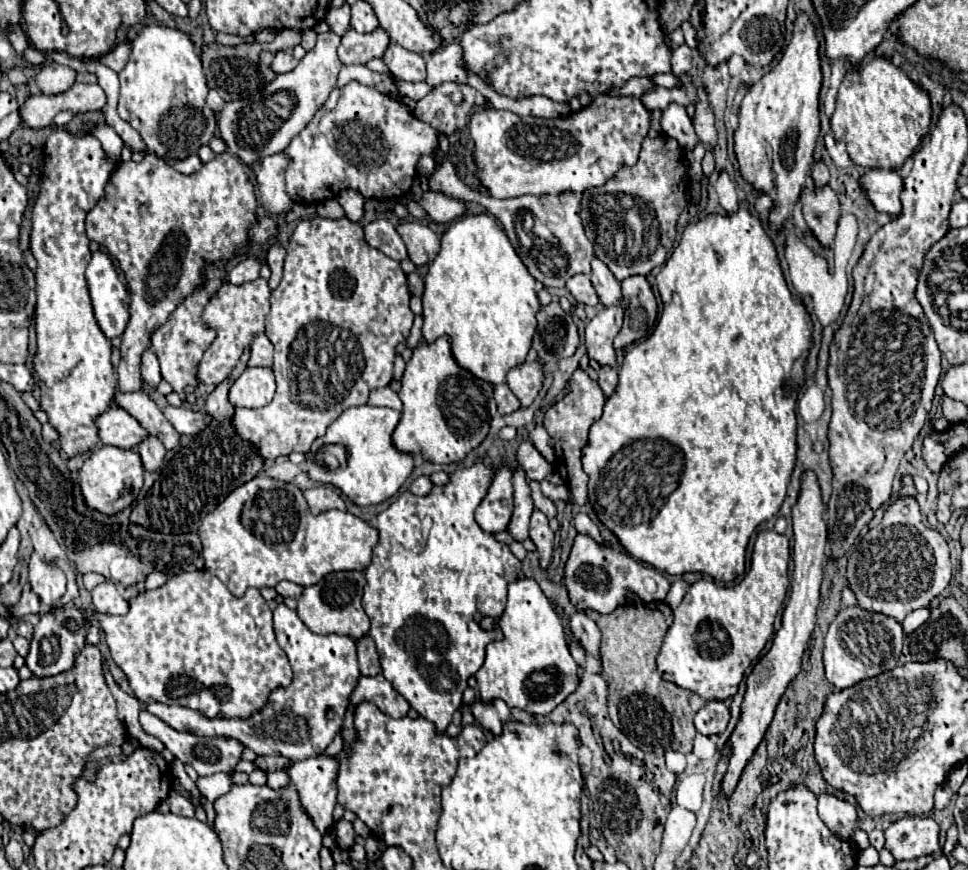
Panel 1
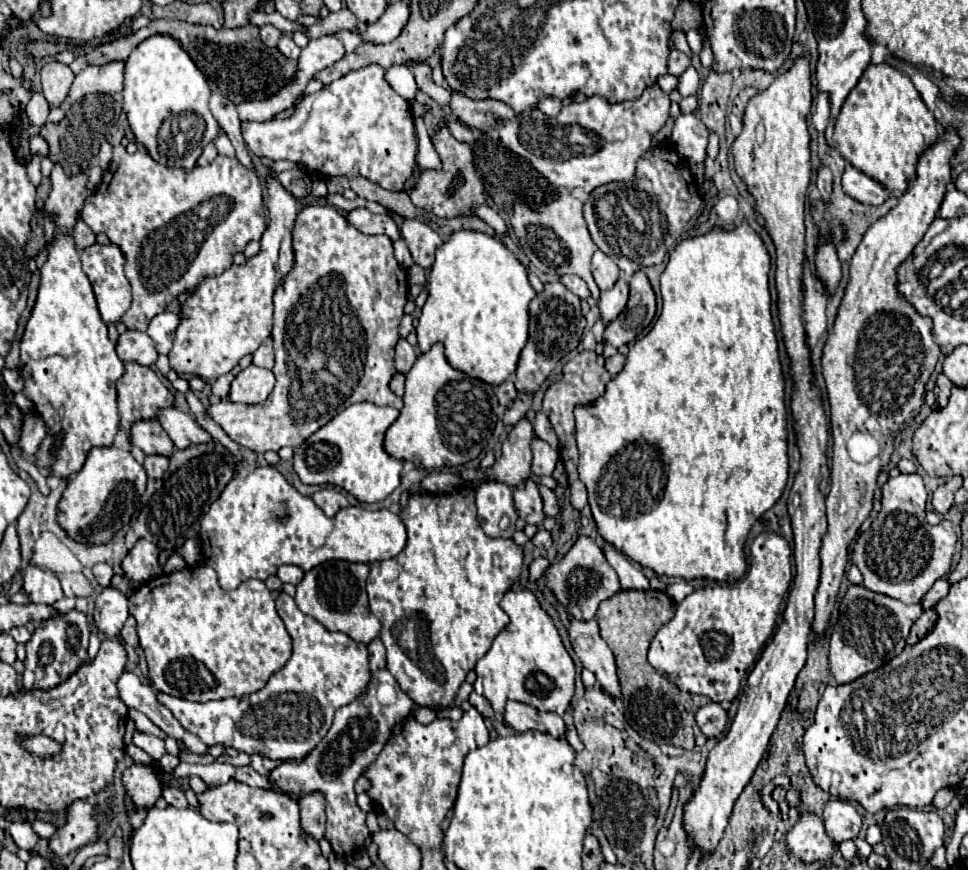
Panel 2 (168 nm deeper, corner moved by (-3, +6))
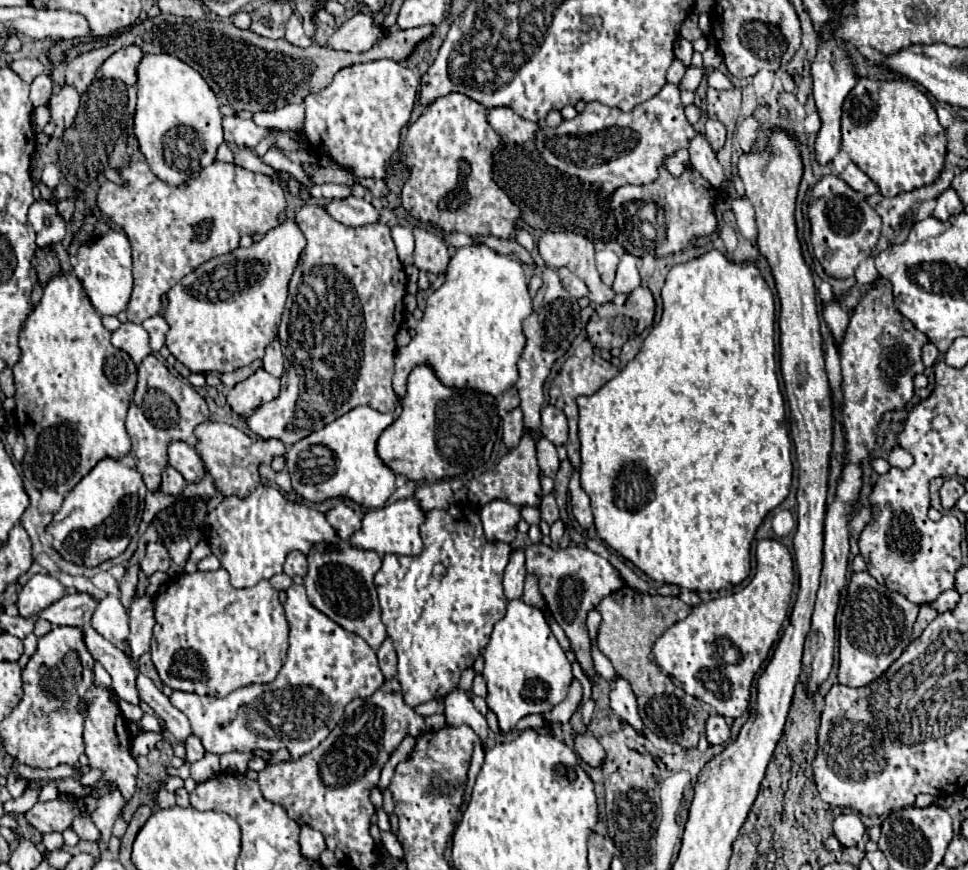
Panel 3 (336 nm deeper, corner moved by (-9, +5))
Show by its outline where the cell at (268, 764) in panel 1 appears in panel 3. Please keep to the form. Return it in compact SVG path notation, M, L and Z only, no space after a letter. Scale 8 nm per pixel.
M209 752L205 754L203 760L191 764L191 778L193 778L197 784L207 782L209 778L217 776L220 771L220 756L217 754L209 754Z

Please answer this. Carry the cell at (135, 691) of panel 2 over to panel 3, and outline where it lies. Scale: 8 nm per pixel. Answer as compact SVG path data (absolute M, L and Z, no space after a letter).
M91 626L85 628L85 634L87 634L87 650L95 660L99 660L105 666L105 670L113 678L113 692L121 700L139 706L141 698L137 690L137 668L131 662L131 658L127 658L119 648L115 648L109 640L97 634Z

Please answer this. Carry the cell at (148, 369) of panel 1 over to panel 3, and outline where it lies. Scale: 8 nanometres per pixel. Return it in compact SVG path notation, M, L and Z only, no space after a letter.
M133 322L121 324L119 330L115 330L111 336L111 344L127 352L135 364L139 364L145 356L151 354L149 334L141 324L133 324Z

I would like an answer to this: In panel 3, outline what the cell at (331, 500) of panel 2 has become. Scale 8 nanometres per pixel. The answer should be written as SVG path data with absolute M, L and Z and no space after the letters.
M339 502L327 512L327 522L337 530L341 538L349 538L355 530L359 530L361 520L355 516L355 512L345 502Z

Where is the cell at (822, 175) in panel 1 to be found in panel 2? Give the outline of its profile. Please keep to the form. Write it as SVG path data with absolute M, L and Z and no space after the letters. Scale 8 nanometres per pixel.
M821 167L819 175L817 175L817 189L821 193L821 199L825 203L829 203L831 197L831 185L833 185L833 177L831 177L831 169L829 167Z

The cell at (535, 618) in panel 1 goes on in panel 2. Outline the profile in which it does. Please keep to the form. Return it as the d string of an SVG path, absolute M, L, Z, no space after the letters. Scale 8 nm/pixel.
M529 589L507 591L501 599L501 609L509 615L509 625L493 639L491 649L475 665L483 697L487 697L499 715L505 713L507 701L519 701L541 711L565 715L575 691L575 665L561 643L553 619L541 609Z

